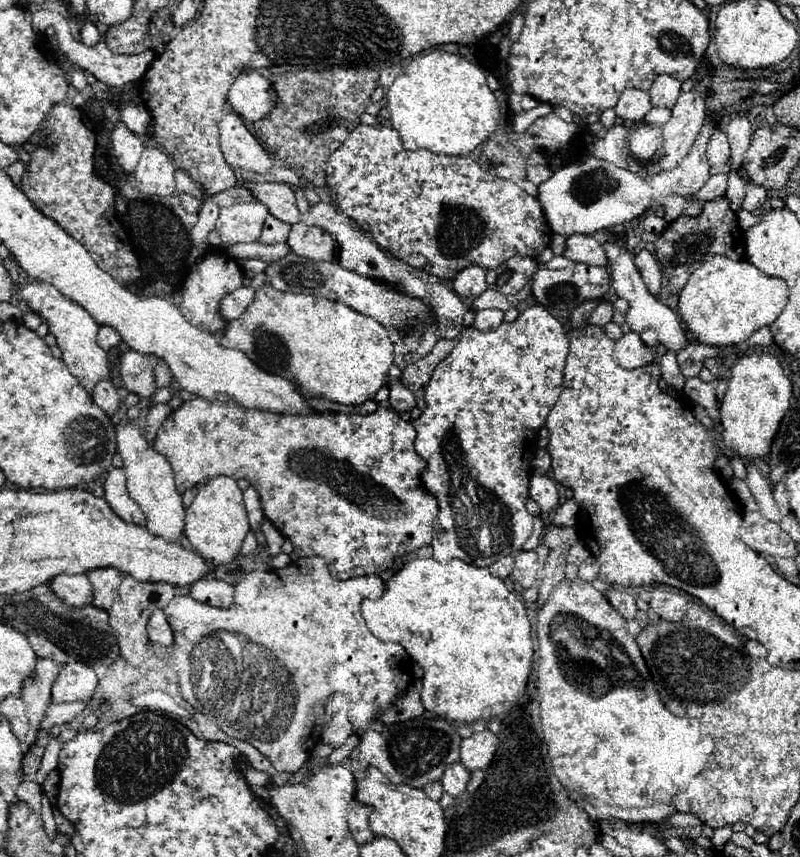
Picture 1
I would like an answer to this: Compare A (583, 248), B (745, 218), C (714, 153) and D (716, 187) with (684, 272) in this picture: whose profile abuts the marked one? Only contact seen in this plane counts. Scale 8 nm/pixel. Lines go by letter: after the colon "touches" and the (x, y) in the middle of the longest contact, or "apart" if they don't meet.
A: apart
B: touches (736, 221)
C: apart
D: touches (713, 200)

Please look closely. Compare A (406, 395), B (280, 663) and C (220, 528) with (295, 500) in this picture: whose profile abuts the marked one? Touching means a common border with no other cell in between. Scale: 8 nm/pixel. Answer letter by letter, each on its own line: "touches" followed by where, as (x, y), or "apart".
A: touches (393, 409)
B: touches (333, 575)
C: touches (218, 475)

